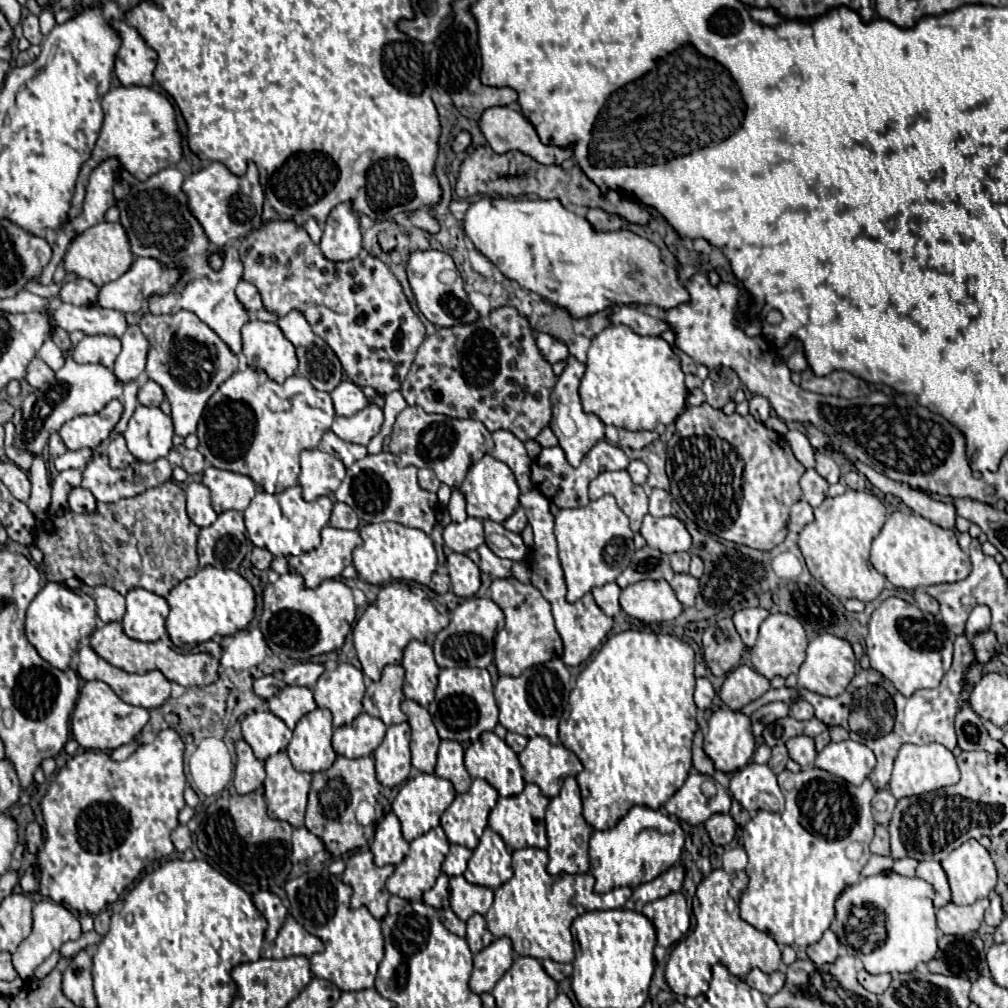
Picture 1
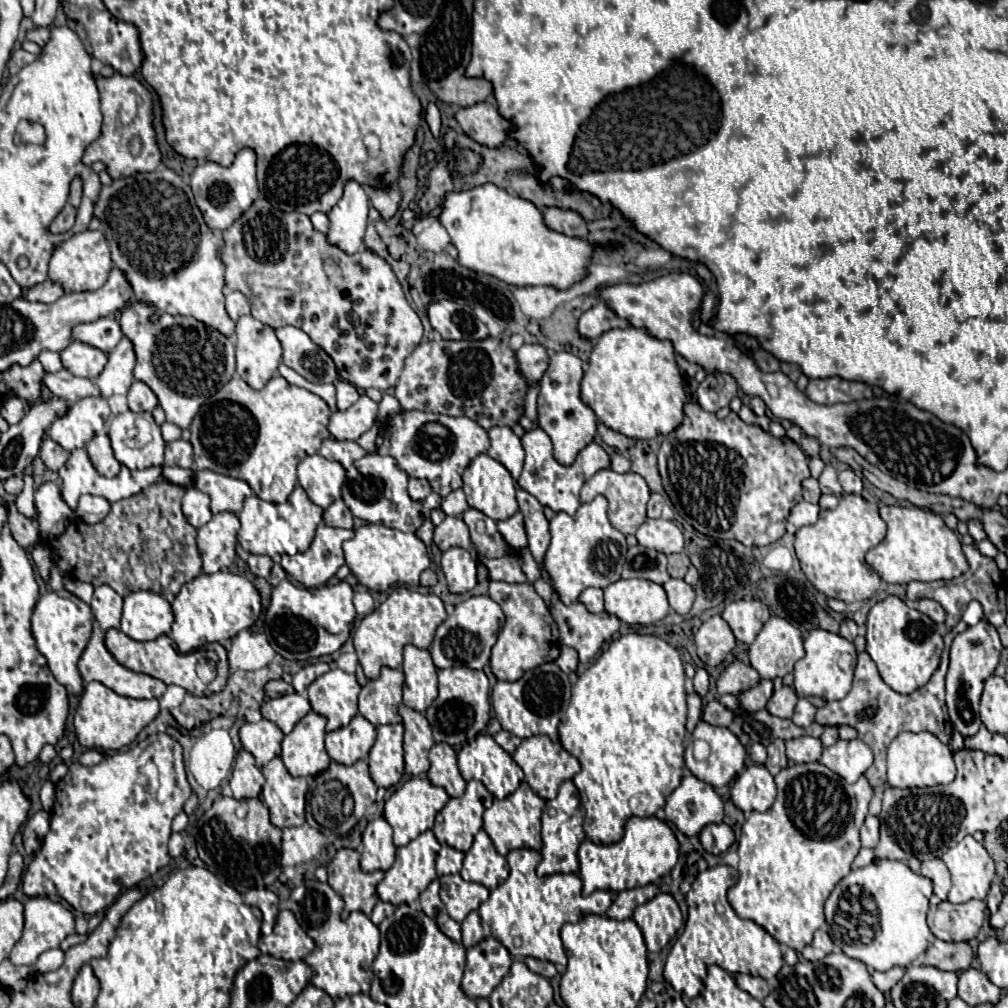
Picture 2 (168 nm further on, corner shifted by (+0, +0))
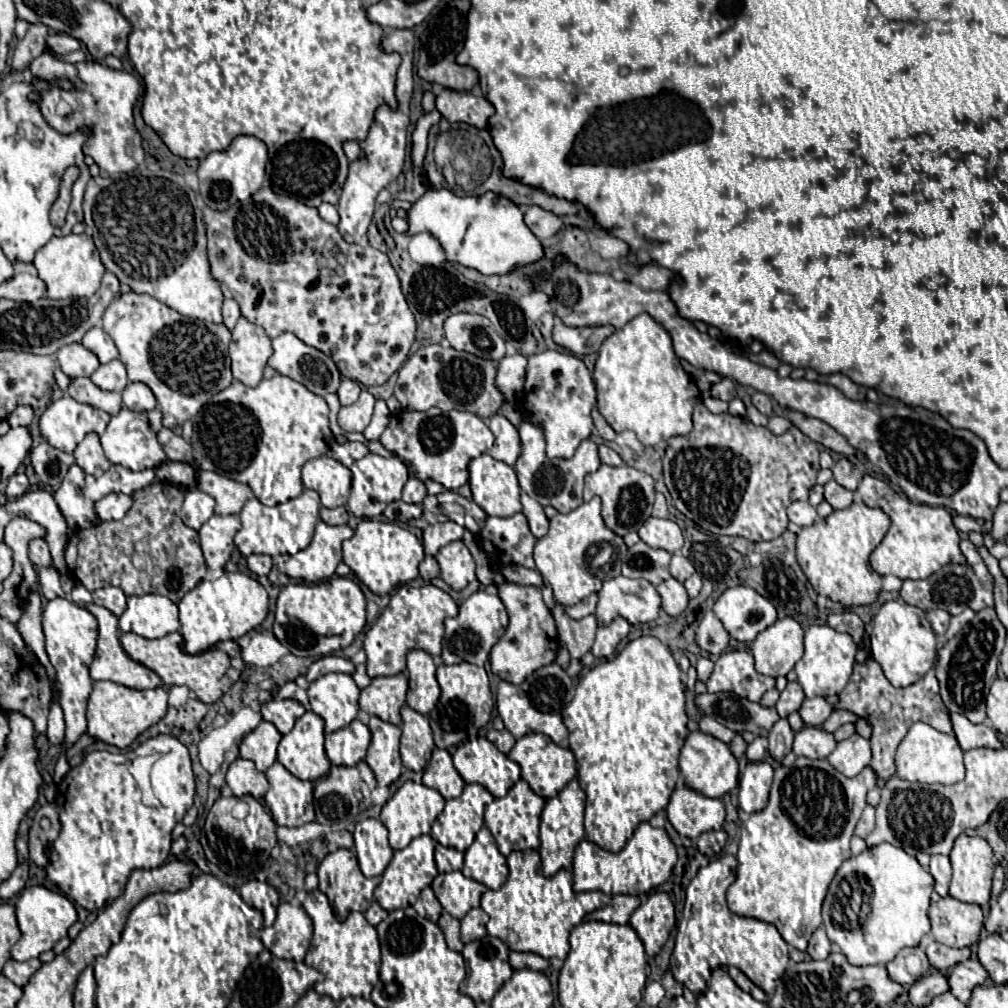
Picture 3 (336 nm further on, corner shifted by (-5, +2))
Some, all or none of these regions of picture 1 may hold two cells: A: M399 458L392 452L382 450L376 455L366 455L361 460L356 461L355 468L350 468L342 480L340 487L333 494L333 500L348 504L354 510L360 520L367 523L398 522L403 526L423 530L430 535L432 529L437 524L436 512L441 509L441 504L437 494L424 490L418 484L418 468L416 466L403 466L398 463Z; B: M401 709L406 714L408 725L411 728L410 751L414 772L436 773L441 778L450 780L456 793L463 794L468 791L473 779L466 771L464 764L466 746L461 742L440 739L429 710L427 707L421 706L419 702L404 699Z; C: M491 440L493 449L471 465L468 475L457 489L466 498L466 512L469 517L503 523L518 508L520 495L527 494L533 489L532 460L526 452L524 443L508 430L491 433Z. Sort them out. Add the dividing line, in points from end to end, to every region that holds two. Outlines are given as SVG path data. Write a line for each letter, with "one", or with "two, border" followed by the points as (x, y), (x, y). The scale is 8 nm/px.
A: one
B: two, border (441, 739), (437, 749), (435, 772)
C: two, border (488, 451), (492, 456), (502, 461), (513, 473), (521, 493)

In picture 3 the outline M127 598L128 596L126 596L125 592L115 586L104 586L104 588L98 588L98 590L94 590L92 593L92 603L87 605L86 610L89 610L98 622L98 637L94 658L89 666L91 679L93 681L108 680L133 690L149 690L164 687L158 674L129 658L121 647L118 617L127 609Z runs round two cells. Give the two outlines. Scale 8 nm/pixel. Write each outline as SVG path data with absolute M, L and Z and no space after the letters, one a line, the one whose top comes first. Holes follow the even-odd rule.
M104 586L92 593L92 603L107 608L115 617L120 617L127 609L127 598L121 588Z
M93 603L87 605L86 610L89 610L98 622L96 651L93 661L89 666L91 679L93 681L108 680L127 686L127 688L133 690L149 690L152 688L164 687L158 674L153 672L153 670L149 670L149 668L143 666L143 664L135 662L135 660L129 658L127 653L123 651L121 641L119 641L118 617L115 617L107 608L97 606Z

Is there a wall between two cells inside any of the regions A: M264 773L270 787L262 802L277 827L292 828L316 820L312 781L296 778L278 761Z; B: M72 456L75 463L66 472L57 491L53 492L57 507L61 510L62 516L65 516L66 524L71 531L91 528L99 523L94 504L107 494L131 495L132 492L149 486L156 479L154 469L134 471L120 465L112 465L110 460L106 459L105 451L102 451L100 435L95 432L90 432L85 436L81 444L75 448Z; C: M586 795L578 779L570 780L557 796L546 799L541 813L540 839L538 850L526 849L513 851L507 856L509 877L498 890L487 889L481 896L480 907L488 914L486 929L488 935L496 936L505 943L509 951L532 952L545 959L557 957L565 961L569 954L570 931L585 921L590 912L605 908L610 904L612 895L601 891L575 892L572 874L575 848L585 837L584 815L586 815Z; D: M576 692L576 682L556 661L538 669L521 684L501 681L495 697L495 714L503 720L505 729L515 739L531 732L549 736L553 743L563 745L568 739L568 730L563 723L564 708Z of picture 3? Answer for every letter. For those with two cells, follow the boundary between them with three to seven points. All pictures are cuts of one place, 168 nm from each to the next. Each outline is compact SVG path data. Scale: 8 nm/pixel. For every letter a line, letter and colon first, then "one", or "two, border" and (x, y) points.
A: one
B: two, border (75, 463), (93, 475), (98, 475), (105, 471), (111, 464)
C: two, border (538, 850), (541, 870), (546, 875), (553, 875), (560, 869), (569, 869), (571, 871)
D: one

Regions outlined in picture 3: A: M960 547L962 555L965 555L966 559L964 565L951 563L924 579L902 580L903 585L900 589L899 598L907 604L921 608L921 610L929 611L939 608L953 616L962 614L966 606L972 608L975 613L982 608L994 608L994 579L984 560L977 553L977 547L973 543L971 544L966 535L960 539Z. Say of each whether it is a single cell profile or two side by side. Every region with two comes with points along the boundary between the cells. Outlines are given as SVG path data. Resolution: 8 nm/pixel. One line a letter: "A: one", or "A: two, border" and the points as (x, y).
A: one

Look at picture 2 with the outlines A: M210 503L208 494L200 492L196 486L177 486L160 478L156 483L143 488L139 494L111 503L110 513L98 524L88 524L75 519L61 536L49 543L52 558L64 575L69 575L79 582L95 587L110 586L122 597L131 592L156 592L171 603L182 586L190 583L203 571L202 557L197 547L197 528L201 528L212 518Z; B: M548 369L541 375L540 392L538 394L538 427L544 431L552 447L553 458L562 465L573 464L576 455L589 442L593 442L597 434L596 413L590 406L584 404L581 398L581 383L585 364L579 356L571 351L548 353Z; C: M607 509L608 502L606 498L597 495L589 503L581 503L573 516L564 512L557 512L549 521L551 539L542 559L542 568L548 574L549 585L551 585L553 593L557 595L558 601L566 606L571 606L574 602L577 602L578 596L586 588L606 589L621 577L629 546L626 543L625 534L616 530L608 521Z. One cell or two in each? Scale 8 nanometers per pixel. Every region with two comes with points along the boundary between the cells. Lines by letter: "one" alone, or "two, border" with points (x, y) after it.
A: two, border (185, 487), (180, 508), (183, 517), (196, 529)
B: one
C: one

